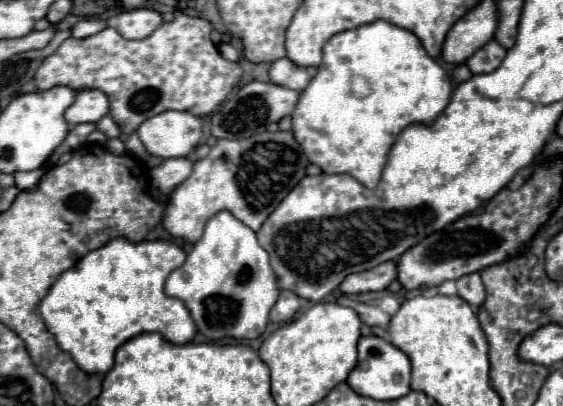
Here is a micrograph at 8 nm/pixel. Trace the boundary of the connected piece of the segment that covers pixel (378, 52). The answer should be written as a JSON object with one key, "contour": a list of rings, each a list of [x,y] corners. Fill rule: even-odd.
{"contour":[[[373,21],[373,23],[367,23],[367,25],[361,25],[361,27],[355,27],[355,29],[349,29],[349,31],[343,31],[343,33],[337,33],[333,35],[325,45],[323,45],[323,63],[317,71],[317,75],[313,77],[313,81],[307,85],[307,89],[301,91],[301,97],[299,97],[299,103],[295,105],[295,111],[293,111],[293,135],[295,139],[301,143],[305,155],[309,157],[311,163],[319,165],[325,173],[349,173],[351,177],[355,177],[359,183],[363,183],[365,187],[373,189],[379,179],[381,179],[381,173],[383,173],[383,167],[385,167],[385,161],[387,161],[387,153],[389,149],[393,147],[397,135],[411,123],[431,123],[449,103],[449,97],[451,97],[451,81],[445,73],[445,69],[433,59],[427,55],[427,51],[423,49],[421,41],[415,37],[415,33],[411,33],[409,29],[403,29],[403,27],[397,27],[397,25],[391,25],[387,21]],[[353,77],[363,77],[369,81],[371,85],[371,93],[367,97],[355,97],[351,93],[351,79]]]}

